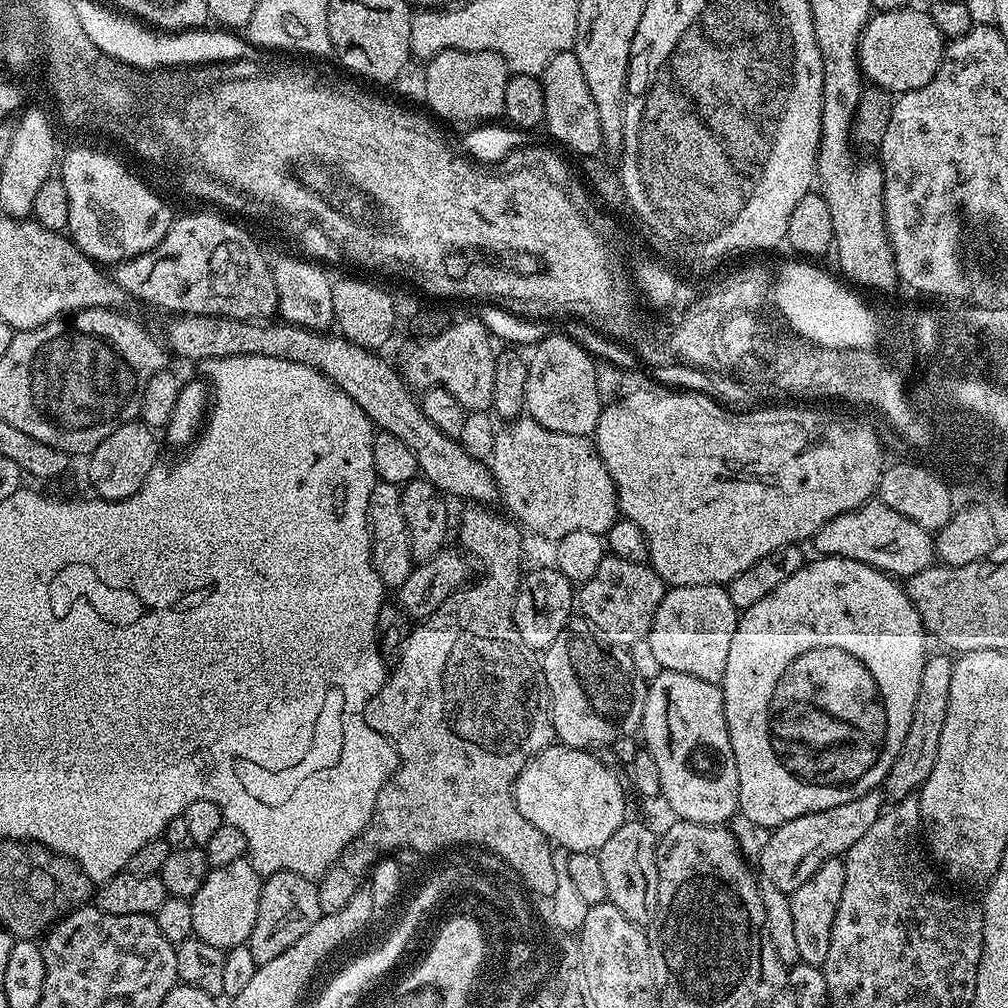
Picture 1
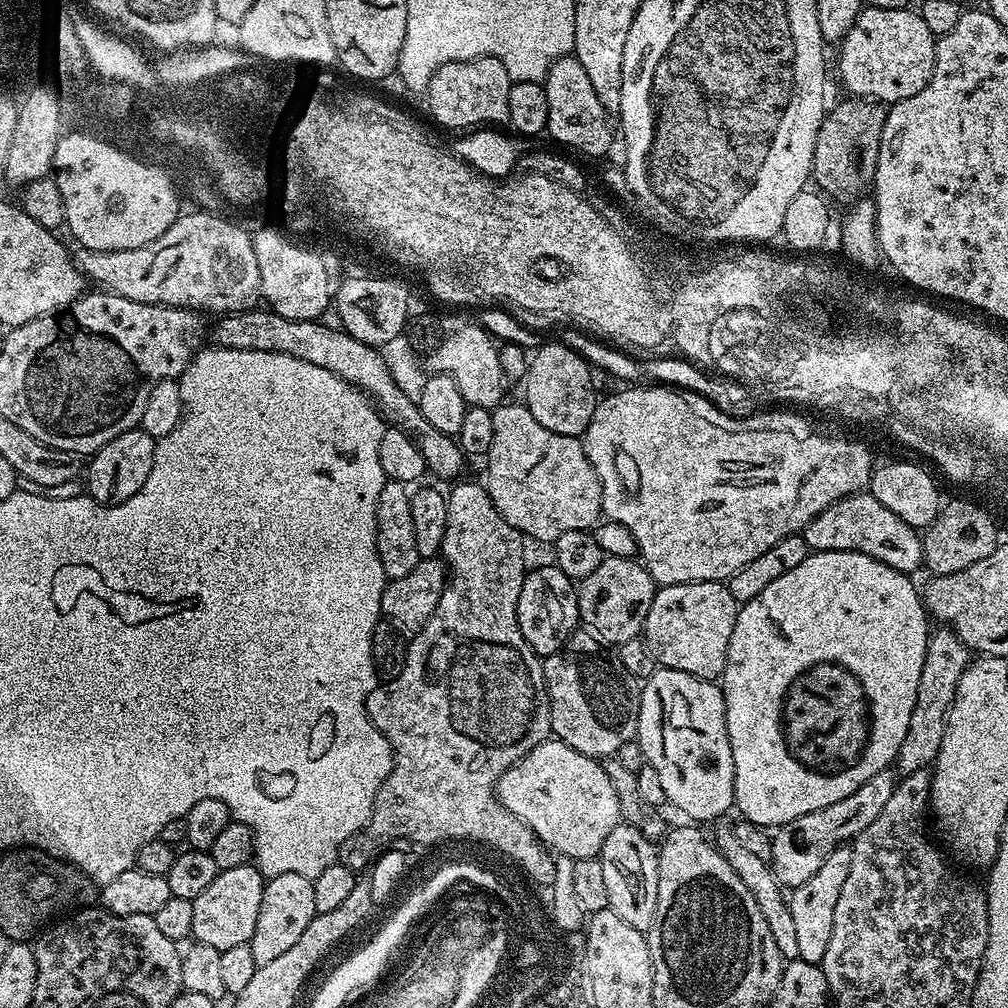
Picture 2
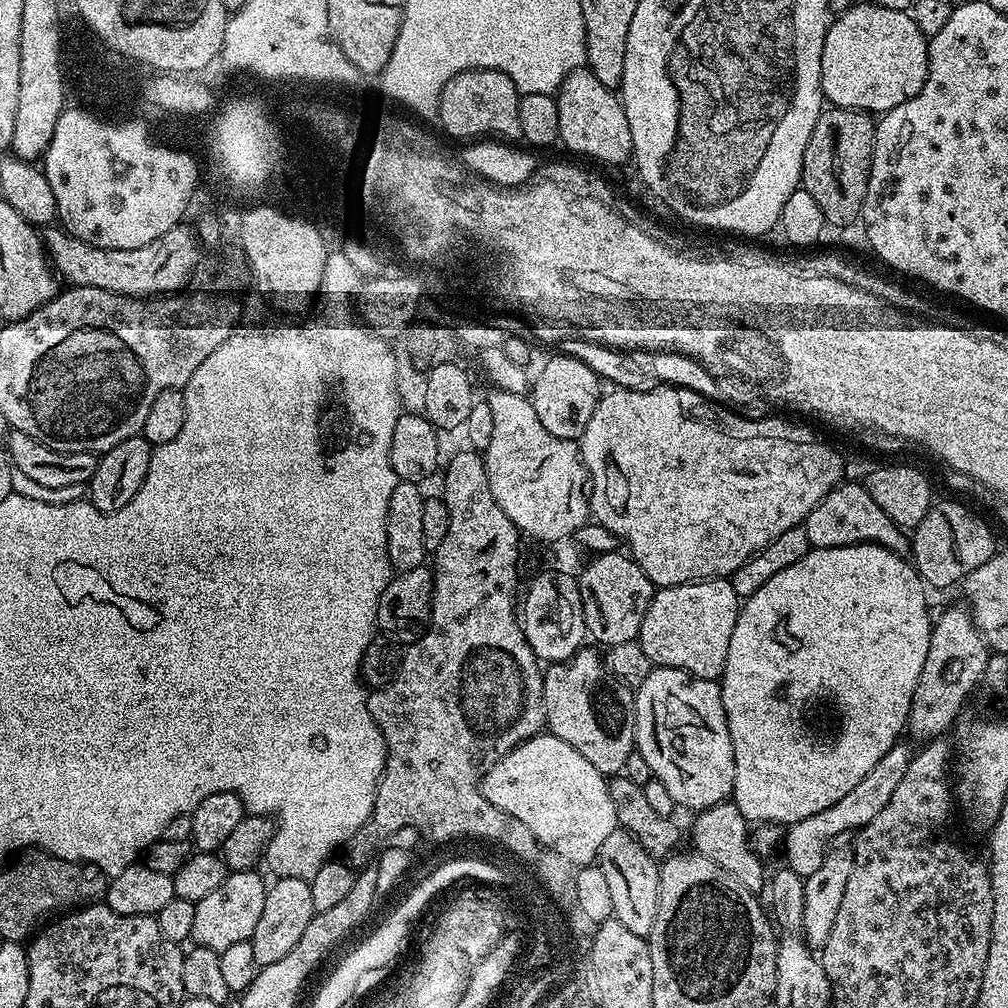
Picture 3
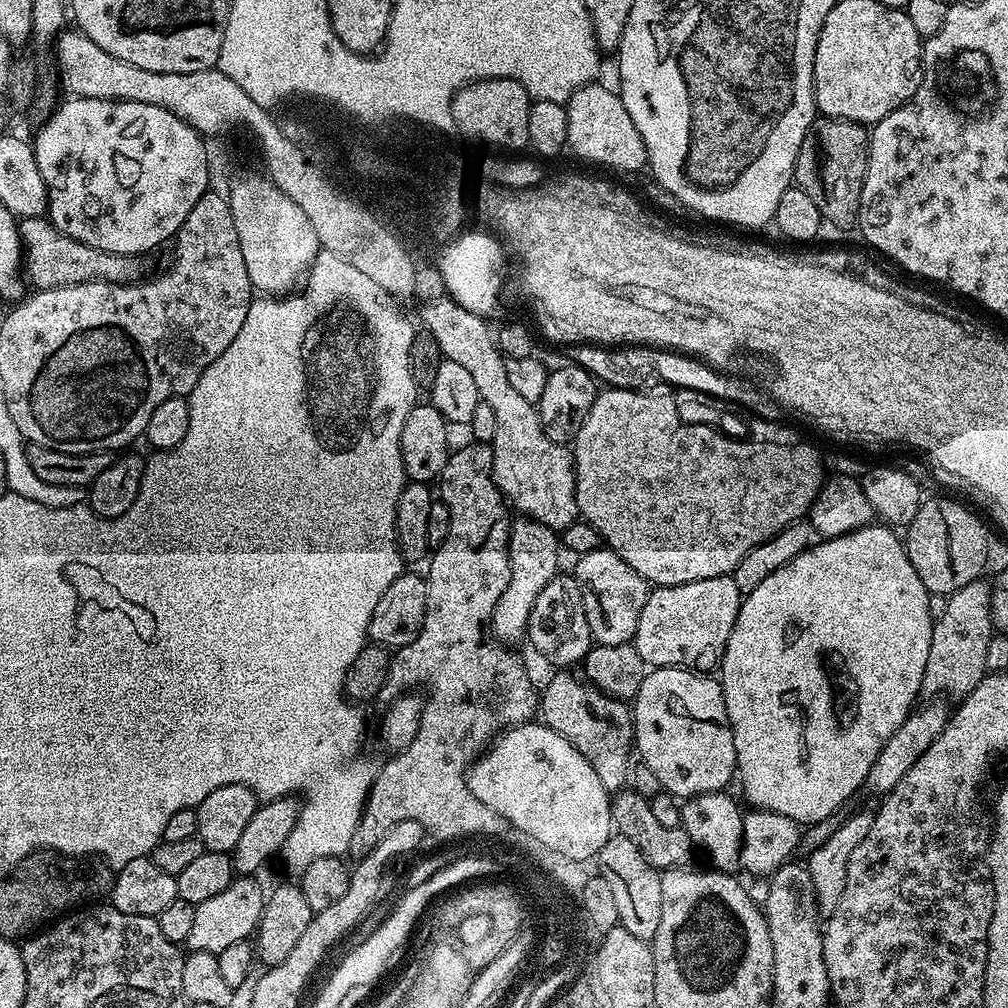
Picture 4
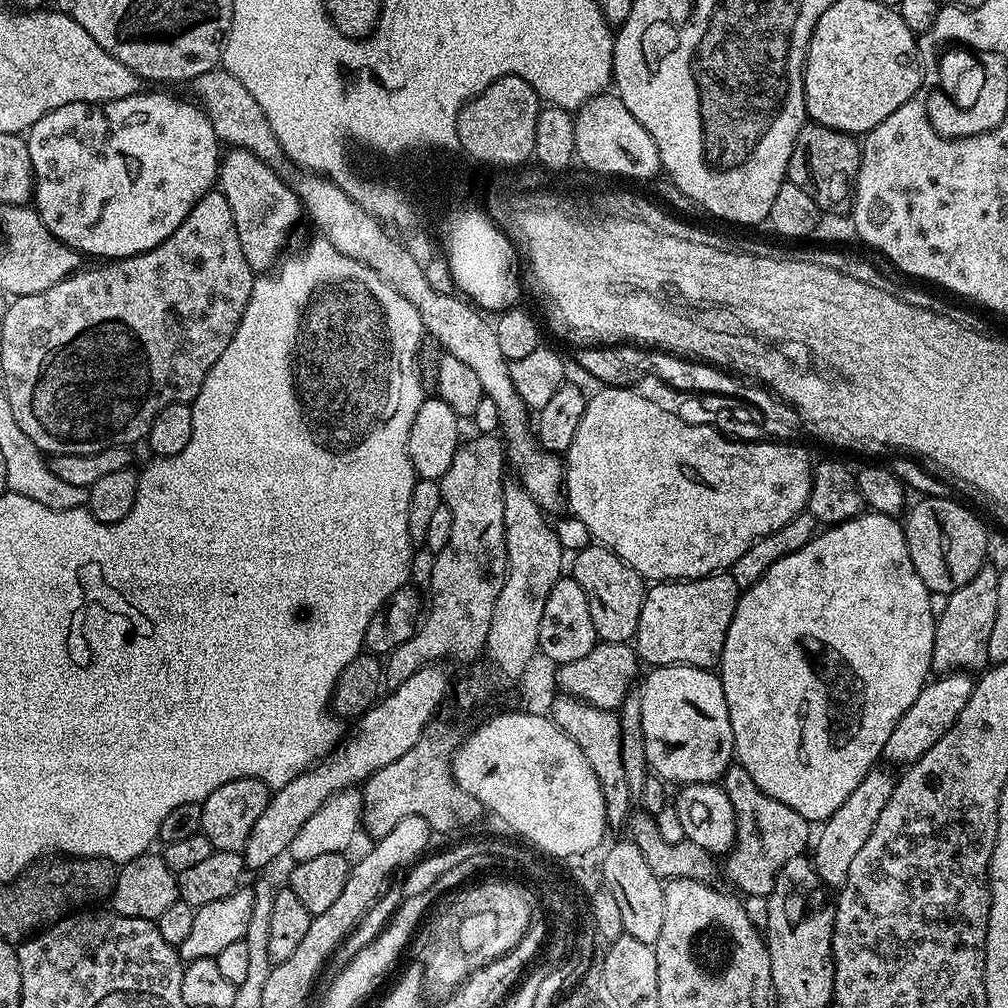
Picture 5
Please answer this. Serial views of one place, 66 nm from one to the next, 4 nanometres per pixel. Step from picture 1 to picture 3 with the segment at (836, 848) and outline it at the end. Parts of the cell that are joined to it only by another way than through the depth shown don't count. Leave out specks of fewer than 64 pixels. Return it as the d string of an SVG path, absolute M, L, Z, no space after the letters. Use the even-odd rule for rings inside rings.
M897 742L893 748L886 750L885 756L878 758L874 770L870 770L870 774L866 774L866 778L862 778L862 782L858 782L858 786L854 786L854 790L850 790L846 798L838 798L834 806L826 806L826 810L818 810L818 814L810 814L810 818L802 818L802 822L787 825L782 845L783 863L794 870L794 874L803 877L814 874L814 870L822 866L822 858L833 844L865 828L870 818L874 818L874 814L878 814L878 810L882 810L882 806L890 802L890 797L905 776L906 766L910 766L914 755L914 748L911 748L913 745L904 743Z

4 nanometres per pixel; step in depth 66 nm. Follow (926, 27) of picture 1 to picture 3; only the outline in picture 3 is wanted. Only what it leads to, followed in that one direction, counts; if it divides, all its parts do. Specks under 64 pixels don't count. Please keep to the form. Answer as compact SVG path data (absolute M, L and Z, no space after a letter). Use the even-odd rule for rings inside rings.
M871 2L853 3L829 23L822 46L822 74L820 88L824 99L833 108L859 108L869 114L883 114L902 106L922 86L928 77L929 37L918 30L914 18L908 12L886 10L886 6L874 6Z

